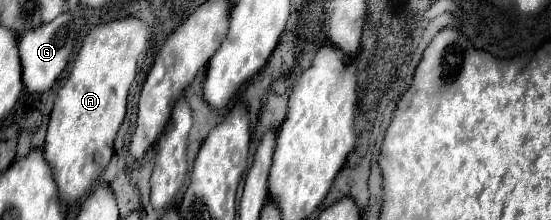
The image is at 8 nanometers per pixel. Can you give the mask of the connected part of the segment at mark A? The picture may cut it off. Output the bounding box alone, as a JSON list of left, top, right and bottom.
[43,16,147,204]

